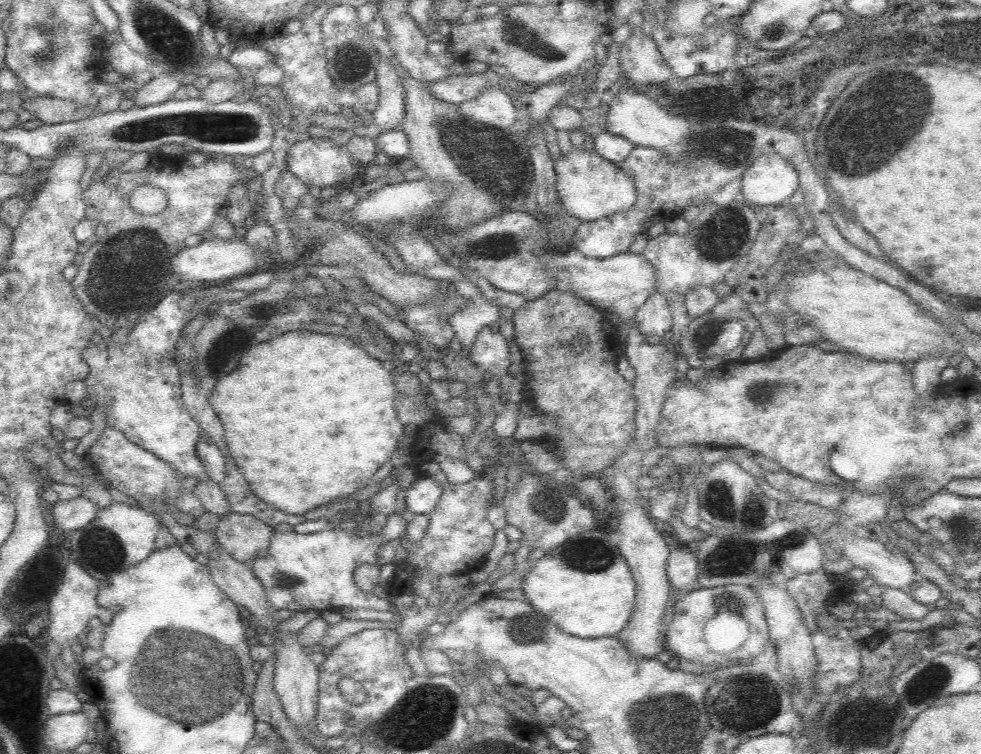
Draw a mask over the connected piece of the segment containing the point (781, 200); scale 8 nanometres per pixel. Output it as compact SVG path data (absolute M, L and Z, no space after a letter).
M762 154L742 175L742 199L753 208L785 204L797 191L796 166L780 154Z

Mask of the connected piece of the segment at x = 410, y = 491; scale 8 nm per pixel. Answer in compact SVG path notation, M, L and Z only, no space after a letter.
M418 473L417 479L406 488L407 513L430 514L442 494L442 489L442 485L434 477Z

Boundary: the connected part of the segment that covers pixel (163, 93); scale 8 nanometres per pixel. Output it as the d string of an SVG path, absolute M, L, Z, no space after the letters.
M156 73L156 77L144 84L133 98L134 105L138 107L152 106L165 102L166 99L174 99L180 88L182 75L168 73Z

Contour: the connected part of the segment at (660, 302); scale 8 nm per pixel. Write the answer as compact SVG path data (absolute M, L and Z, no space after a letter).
M660 290L652 294L634 313L636 327L644 336L664 336L672 328L672 311Z

